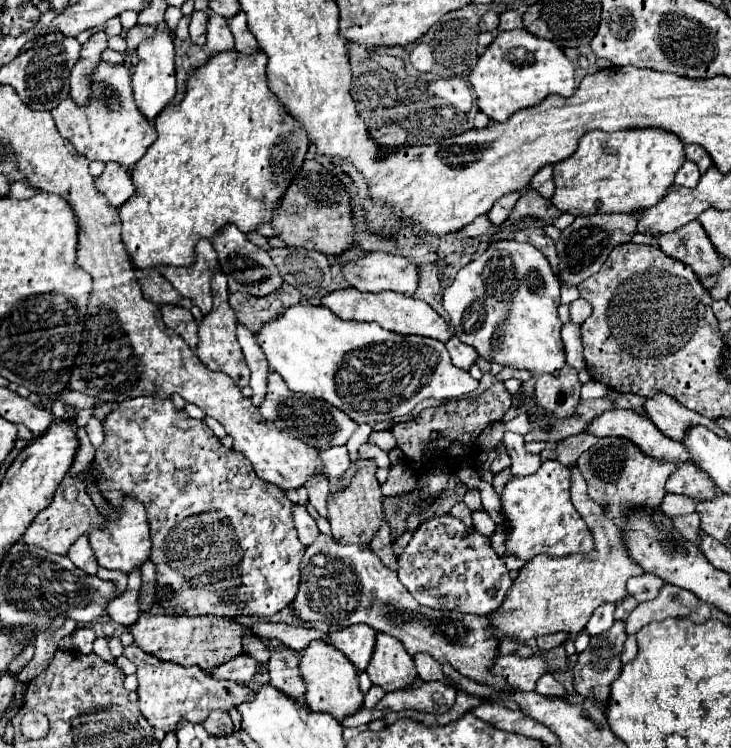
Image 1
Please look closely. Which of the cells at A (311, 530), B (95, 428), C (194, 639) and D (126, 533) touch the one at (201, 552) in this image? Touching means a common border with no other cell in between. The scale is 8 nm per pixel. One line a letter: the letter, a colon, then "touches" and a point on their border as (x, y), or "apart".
A: touches (296, 528)
B: touches (105, 435)
C: touches (198, 615)
D: touches (146, 519)

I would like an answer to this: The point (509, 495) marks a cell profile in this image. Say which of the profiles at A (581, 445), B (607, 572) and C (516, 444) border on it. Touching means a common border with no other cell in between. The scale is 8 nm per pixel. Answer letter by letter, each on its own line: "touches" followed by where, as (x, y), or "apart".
A: touches (562, 464)
B: touches (584, 521)
C: touches (529, 474)

